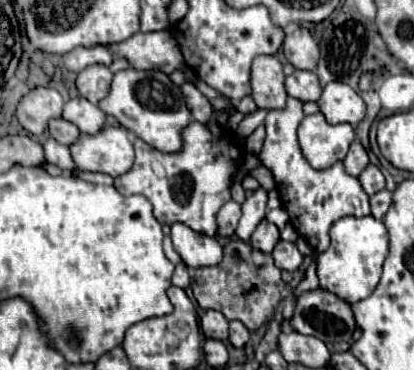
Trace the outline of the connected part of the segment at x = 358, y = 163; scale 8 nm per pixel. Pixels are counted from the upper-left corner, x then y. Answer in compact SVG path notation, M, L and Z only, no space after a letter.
M355 140L343 160L345 164L345 170L351 174L351 176L359 176L367 166L369 166L369 156L365 152L365 148L361 146L359 140Z

